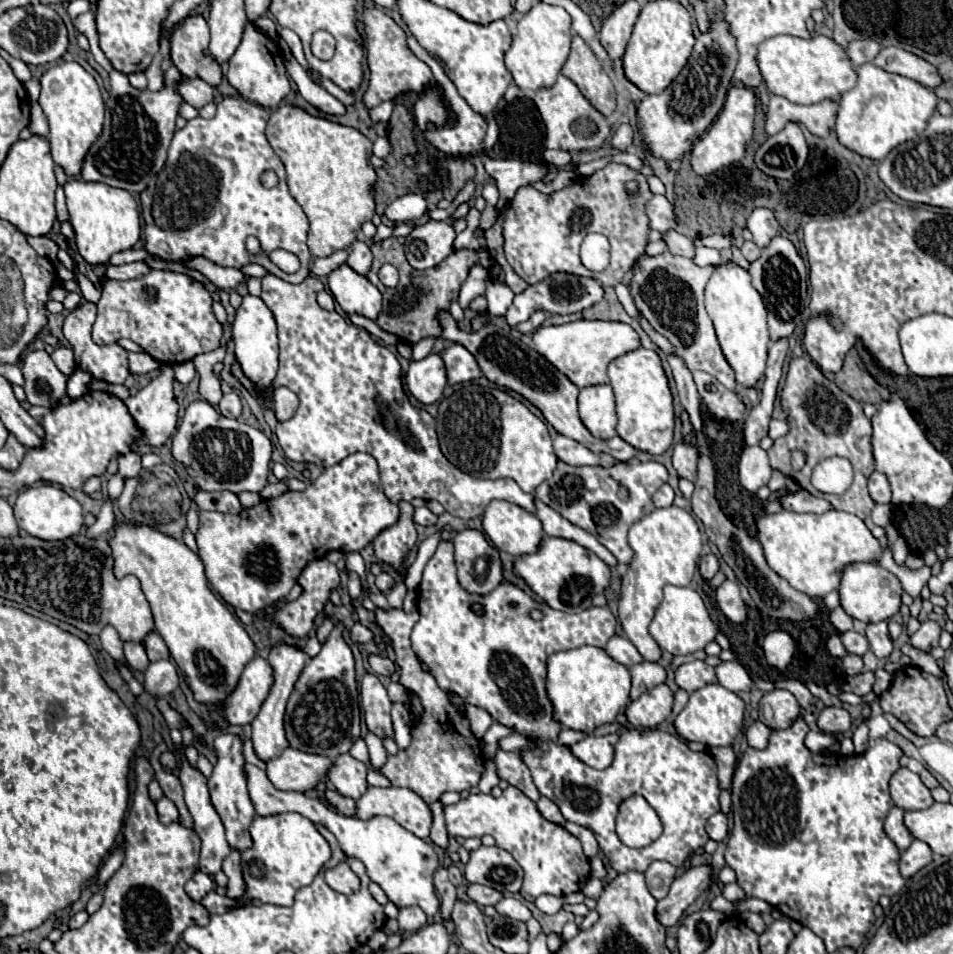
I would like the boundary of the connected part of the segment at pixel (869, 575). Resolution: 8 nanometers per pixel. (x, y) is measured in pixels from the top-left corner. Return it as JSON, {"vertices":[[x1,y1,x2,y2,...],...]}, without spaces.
{"vertices":[[871,562,871,564,849,564,843,570,839,594,841,594,841,608,861,622,881,622,889,620,893,614,901,608,901,582,895,574,885,570,883,566]]}

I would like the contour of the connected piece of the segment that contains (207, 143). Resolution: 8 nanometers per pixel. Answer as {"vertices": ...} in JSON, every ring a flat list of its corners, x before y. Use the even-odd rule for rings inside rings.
{"vertices":[[241,96,239,98,223,98,223,102,217,104,217,114,211,120,197,116,193,120,187,120,185,128,175,132,171,146,169,146,167,170,173,172,173,168,181,166,181,162,189,162,189,170,187,172,181,170,177,174,173,172,173,176,169,176,163,168,157,174,155,182,151,182,141,192,141,210,143,210,143,220,145,220,145,248,147,248,147,252,151,252,159,258,165,258,165,260,183,260,189,256,205,256,219,266,231,266,231,268,241,268,249,262,257,262,267,272,271,272,291,284,299,284,309,276,309,260,311,260,311,252,307,248,309,220,307,220,303,208,289,194,283,162,279,160,279,156,273,152,273,148,269,146,269,142,265,138,267,120,269,120,269,112,265,108,251,104],[197,148,207,148,207,150,211,150,211,154,207,154,205,150,201,150,199,154,193,154],[209,168,215,170,215,174,211,178,209,178],[265,170,273,170,279,176,279,184,271,190,263,188,263,184,259,182,259,178],[191,174,195,176,195,180,205,176,207,178,205,184,193,184],[247,236,259,238,261,250,263,250,261,254,255,256,255,254,247,252,247,248,245,248],[275,248,283,248,283,250,293,252,301,260,301,268,295,274,285,274,283,270,279,270,269,260,269,252,273,252]]}

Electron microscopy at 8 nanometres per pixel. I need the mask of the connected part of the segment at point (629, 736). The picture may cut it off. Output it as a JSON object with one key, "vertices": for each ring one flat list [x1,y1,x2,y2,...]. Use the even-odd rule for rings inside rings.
{"vertices":[[441,540,425,564,417,588,419,620,411,630,411,644,417,658,429,664,441,690,459,694,467,704,483,708,493,720,531,740,527,748,519,750,519,756,523,756,523,762,531,770,537,790,551,798,569,822,581,824,595,834,599,848,617,872,645,872,655,860,665,860,681,868,683,862,709,840,705,822,719,810,721,790,713,756,707,752,691,752,687,744,673,734,631,728,623,732,615,748,613,764,605,770,595,770,573,756,569,746,557,744,561,728,551,720,551,700,547,700,545,688,547,658,553,652,583,644,603,648,617,628,611,610,591,606,585,612,567,614,549,608,545,602,535,602,511,582,503,582,503,586,485,596,469,594,457,580,453,552,453,544],[473,602,483,604,487,610,483,618,471,612],[511,602,517,602,517,608,511,608],[533,608,543,610,543,620,537,622,529,616],[633,792,643,794,663,822,663,834,641,850,627,848,615,834,619,802]]}

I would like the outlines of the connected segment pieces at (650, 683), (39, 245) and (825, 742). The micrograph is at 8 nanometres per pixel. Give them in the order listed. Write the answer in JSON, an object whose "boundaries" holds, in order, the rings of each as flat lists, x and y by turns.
{"boundaries":[[[639,662,633,664,631,668,631,676,633,676,633,686,631,686,631,700,639,698,643,692,659,686,661,682,667,680,667,672,663,666,659,664,651,664,651,662]],[[37,238,37,240,29,240,31,248,35,248,35,252,39,252,39,256,47,256,51,262,57,260,57,244,49,238]],[[811,732,805,736,805,746,815,754,821,754,825,748,829,748,833,744,835,744,835,738,829,734,823,734,823,732]]]}

